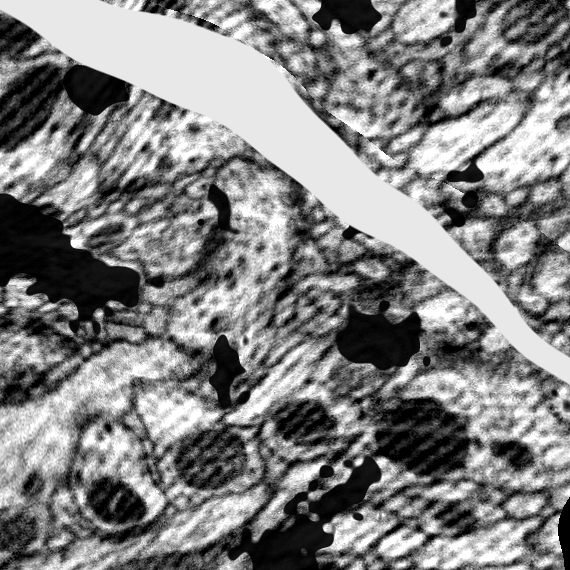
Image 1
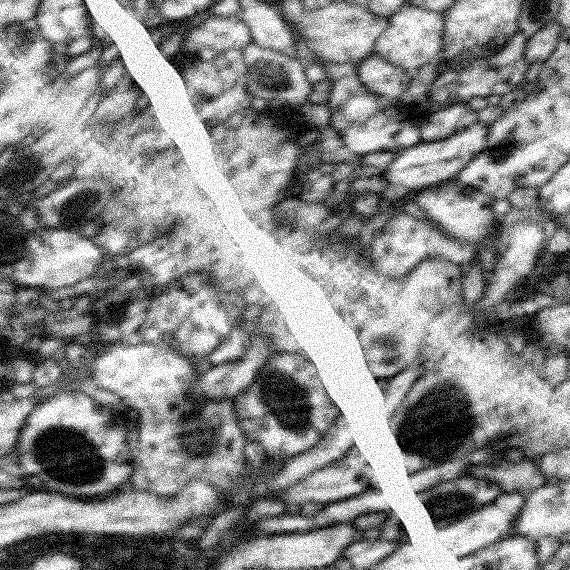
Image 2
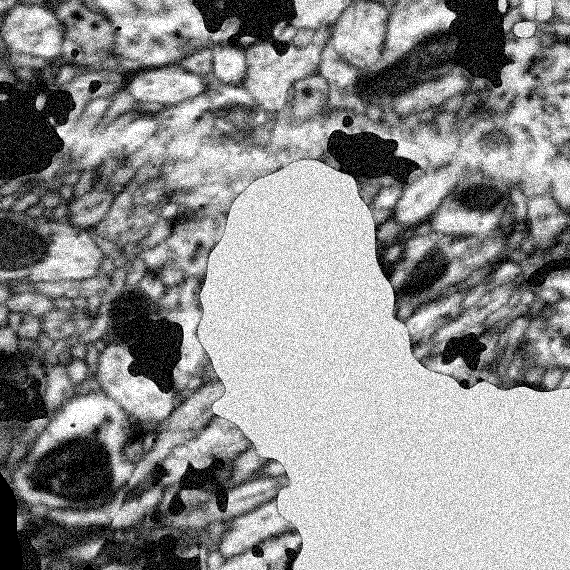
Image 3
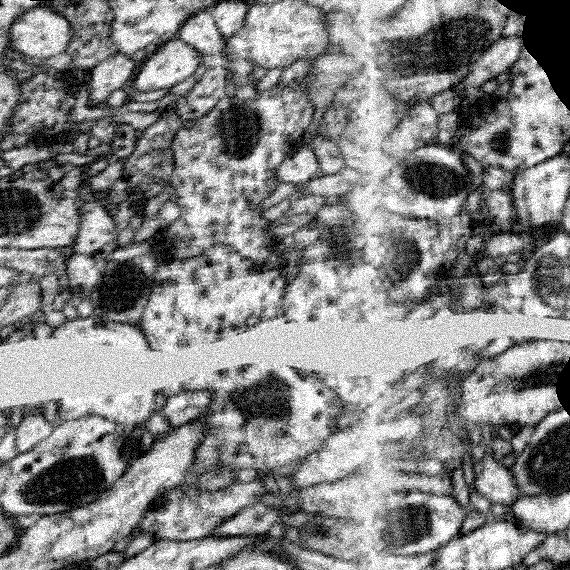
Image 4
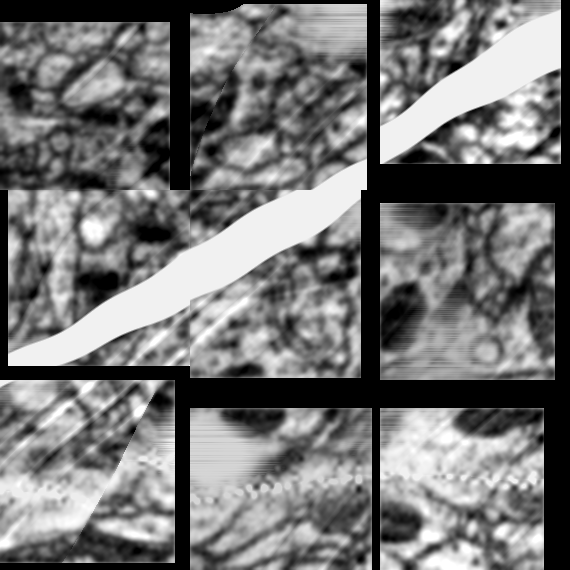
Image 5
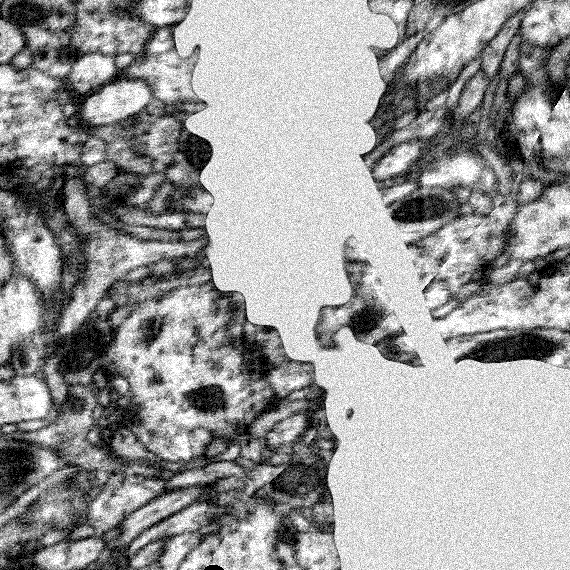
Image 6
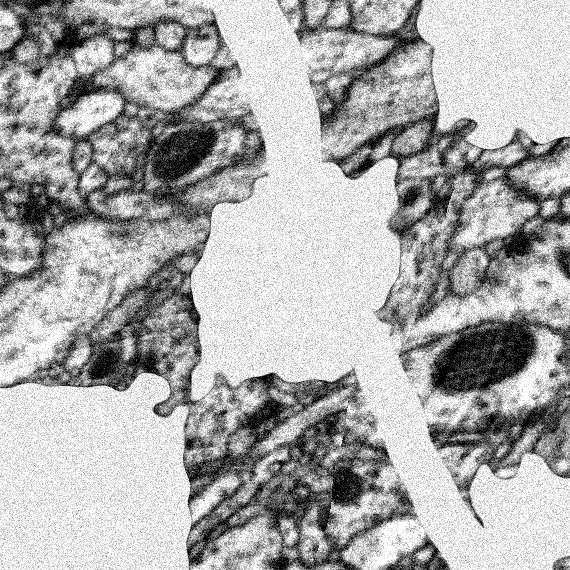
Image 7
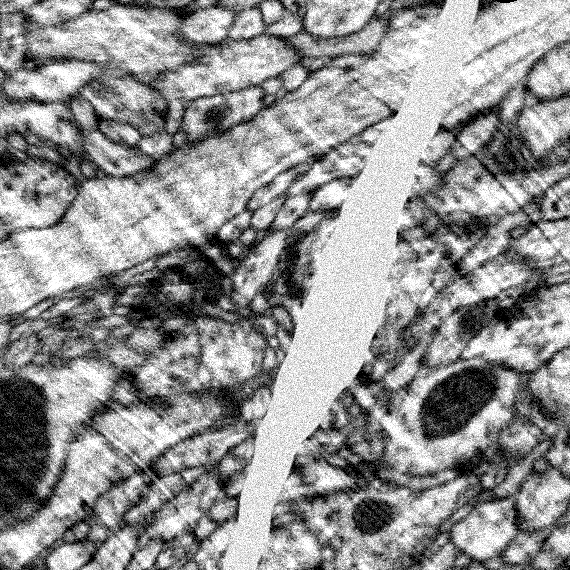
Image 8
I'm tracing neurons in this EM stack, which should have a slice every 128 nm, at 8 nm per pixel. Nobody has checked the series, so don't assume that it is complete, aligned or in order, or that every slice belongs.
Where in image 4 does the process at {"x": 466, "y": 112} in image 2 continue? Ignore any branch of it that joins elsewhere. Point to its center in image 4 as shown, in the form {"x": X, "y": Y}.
{"x": 420, "y": 126}

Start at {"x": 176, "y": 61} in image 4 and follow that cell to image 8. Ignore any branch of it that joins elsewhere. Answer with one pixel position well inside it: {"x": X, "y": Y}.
{"x": 54, "y": 83}

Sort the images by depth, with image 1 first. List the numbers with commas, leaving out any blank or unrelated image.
1, 2, 3, 4, 5, 6, 7, 8

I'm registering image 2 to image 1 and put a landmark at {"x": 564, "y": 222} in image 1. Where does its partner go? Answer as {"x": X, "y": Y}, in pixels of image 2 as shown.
{"x": 564, "y": 226}

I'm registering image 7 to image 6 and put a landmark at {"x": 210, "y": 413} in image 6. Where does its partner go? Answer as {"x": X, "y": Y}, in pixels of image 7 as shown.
{"x": 231, "y": 417}

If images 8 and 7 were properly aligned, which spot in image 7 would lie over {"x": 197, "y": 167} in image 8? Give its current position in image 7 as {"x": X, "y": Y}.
{"x": 161, "y": 198}

